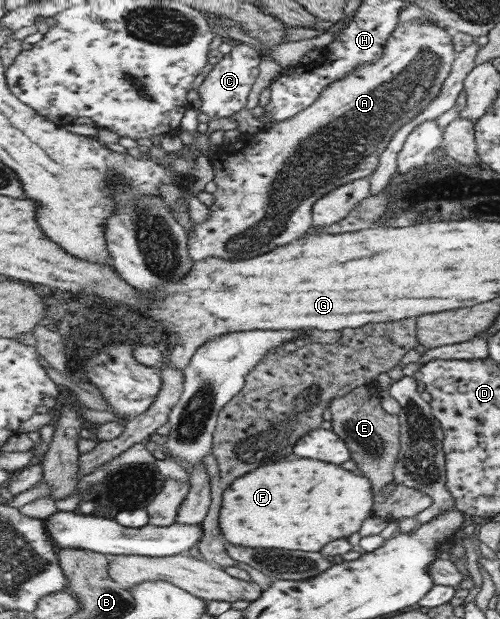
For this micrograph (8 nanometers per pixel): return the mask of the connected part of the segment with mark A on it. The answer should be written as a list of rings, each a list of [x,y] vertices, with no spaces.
[[[413,18],[413,21],[400,23],[389,39],[388,47],[385,49],[385,55],[381,57],[381,61],[375,61],[373,64],[361,64],[355,75],[349,75],[349,77],[337,81],[329,89],[325,89],[325,93],[322,93],[315,104],[301,110],[297,116],[269,124],[269,127],[260,134],[242,134],[237,142],[220,144],[212,156],[208,158],[213,167],[213,180],[216,184],[215,191],[211,193],[213,203],[207,206],[210,210],[209,216],[201,223],[191,221],[191,227],[187,230],[187,235],[189,235],[189,243],[187,243],[189,245],[189,257],[193,261],[207,259],[207,257],[221,257],[221,259],[227,259],[227,261],[251,259],[251,257],[259,257],[263,253],[269,253],[269,251],[273,251],[279,245],[287,245],[289,241],[295,241],[295,239],[299,239],[299,237],[311,232],[314,227],[312,211],[317,201],[342,185],[361,178],[369,179],[379,167],[381,155],[387,150],[389,142],[397,131],[406,123],[409,123],[411,119],[419,116],[431,102],[441,95],[441,89],[443,89],[445,81],[449,78],[449,70],[452,68],[451,63],[454,63],[453,59],[455,59],[450,32],[447,26],[441,29],[433,21],[427,21],[427,18]]]

